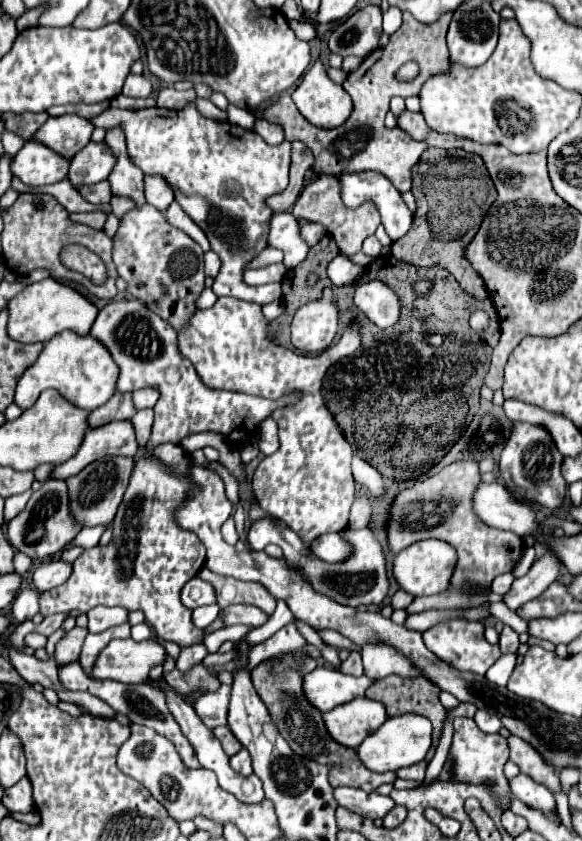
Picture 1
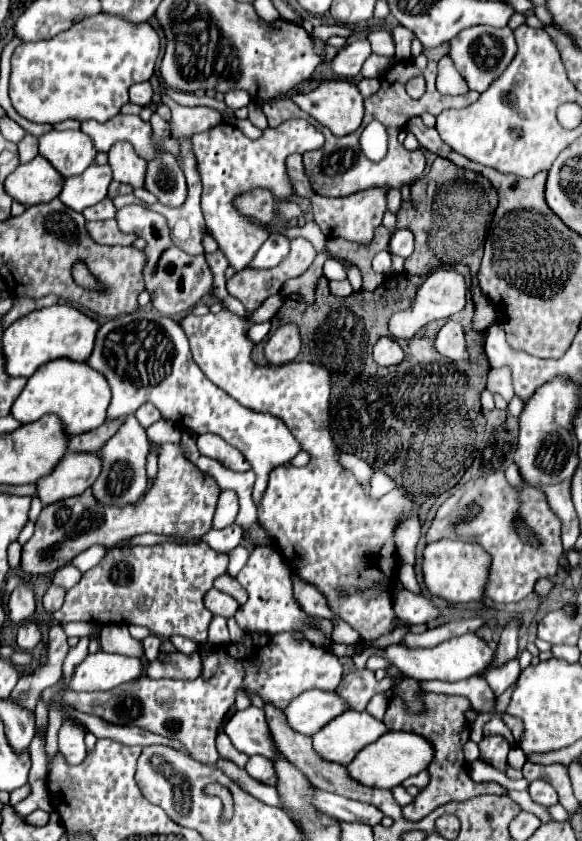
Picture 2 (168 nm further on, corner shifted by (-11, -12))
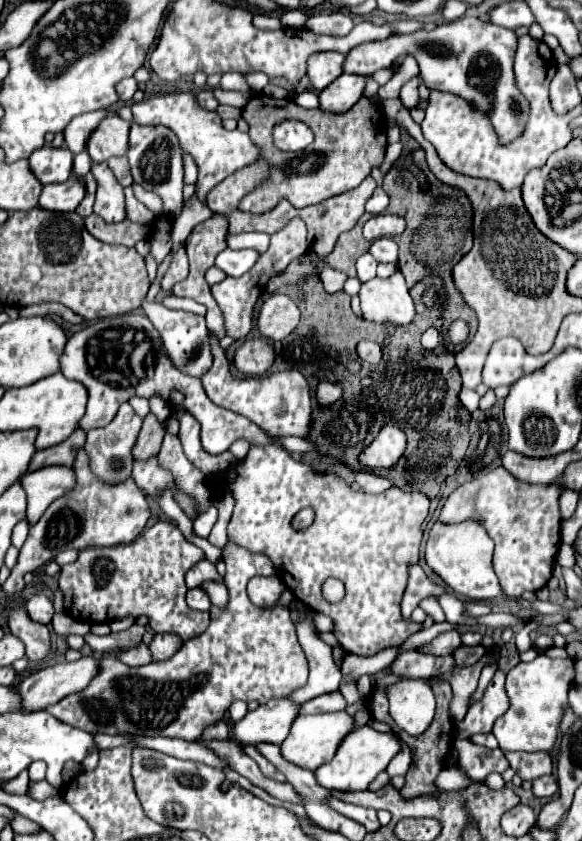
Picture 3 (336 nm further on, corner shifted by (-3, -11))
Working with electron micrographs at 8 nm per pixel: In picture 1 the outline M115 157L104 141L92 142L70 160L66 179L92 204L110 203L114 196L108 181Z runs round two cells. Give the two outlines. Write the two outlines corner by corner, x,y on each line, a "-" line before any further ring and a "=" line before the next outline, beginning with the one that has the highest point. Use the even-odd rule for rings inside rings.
89,141
83,150
71,158
66,179
74,189
97,184
102,180
108,180
115,162
111,149
108,149
104,141
=
102,180
97,184
84,185
78,188
78,192
85,200
91,201
92,204
110,203
114,196
108,180

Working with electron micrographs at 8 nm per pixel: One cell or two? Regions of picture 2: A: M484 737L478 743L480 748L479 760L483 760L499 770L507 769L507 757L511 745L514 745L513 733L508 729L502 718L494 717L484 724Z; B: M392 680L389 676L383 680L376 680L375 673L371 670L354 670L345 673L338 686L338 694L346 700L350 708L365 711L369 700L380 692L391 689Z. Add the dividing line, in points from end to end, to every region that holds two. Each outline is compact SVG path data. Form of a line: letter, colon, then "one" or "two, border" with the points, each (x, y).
A: two, border (484, 736), (500, 734), (510, 745)
B: one

